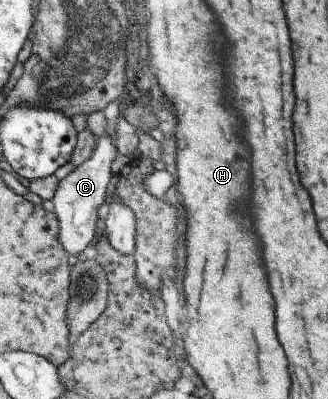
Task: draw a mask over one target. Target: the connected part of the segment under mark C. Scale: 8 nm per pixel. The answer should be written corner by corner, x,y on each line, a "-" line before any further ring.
108,134
96,138
96,145
92,154
81,165
74,167
63,179
57,182
53,197
54,216
58,221
57,237
61,247
68,255
77,255
79,252
87,252
87,244
95,232
95,221
97,221
97,207
109,199
113,175
110,165
117,150
115,149
115,136
111,138

